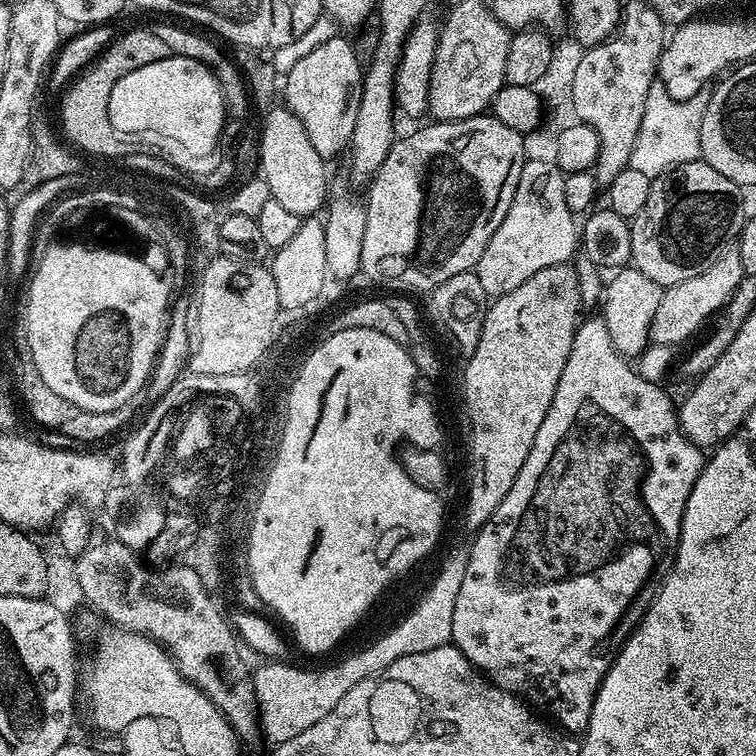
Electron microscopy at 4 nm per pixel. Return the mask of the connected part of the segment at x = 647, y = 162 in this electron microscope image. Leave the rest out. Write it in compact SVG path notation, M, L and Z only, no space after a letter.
M663 87L653 89L653 97L647 102L646 114L639 126L629 164L630 168L641 171L652 179L656 179L669 168L701 157L700 128L703 111L699 107L690 108L692 106L689 101L669 100L665 94Z

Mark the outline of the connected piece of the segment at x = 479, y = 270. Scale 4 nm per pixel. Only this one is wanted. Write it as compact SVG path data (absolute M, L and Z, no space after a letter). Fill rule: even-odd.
M525 159L522 174L518 174L518 186L514 190L510 210L506 210L506 218L500 223L498 230L494 230L494 238L490 238L490 242L486 244L486 249L474 269L474 275L490 298L517 289L522 281L546 269L547 266L569 263L575 257L574 252L578 250L578 220L566 206L564 187L562 187L564 177L565 173L561 172L551 159Z

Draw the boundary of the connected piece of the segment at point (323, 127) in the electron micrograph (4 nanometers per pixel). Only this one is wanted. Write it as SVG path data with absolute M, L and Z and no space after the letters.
M332 36L314 45L309 52L302 53L293 62L288 77L285 80L283 77L283 103L289 112L300 119L306 130L306 138L310 138L310 146L318 150L325 162L349 147L363 92L364 71L362 60L360 64L351 42L344 36Z

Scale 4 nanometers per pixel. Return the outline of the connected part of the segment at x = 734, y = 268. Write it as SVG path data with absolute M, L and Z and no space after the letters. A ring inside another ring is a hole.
M729 246L716 259L714 266L702 270L702 274L664 288L664 297L658 306L658 314L654 314L651 343L679 346L683 340L690 339L708 319L711 321L725 307L744 276L739 250L736 246Z

